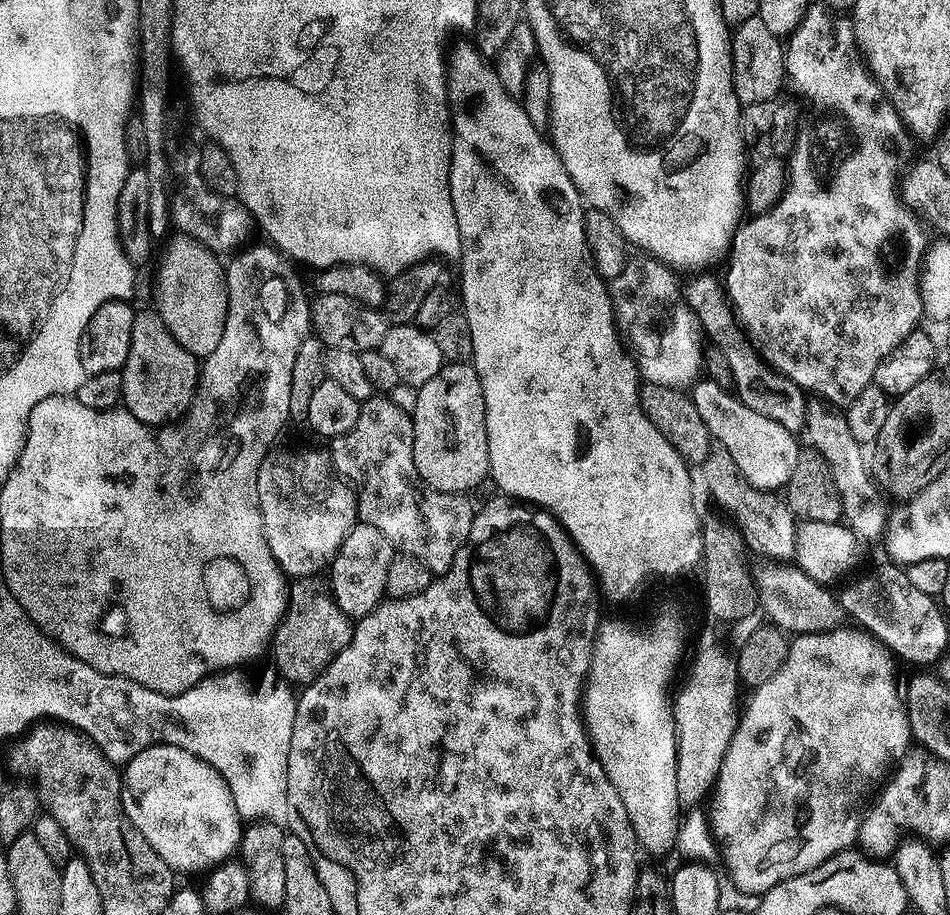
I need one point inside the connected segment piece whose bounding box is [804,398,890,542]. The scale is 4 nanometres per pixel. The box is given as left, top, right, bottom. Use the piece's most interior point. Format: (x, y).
(863, 510)

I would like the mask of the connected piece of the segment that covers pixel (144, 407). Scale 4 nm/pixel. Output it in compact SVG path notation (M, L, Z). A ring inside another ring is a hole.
M155 310L137 311L134 318L134 334L130 338L130 354L120 372L122 378L123 407L138 422L153 426L167 426L187 412L200 382L201 365L170 334L166 322Z

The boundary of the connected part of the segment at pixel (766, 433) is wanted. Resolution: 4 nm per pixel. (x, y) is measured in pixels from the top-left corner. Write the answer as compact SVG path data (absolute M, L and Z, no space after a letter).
M704 378L704 388L694 384L690 395L708 432L734 458L740 473L753 486L775 492L787 487L798 464L801 449L795 433L786 430L781 423L766 418L764 414L751 410L735 393L720 386L712 388L709 378Z

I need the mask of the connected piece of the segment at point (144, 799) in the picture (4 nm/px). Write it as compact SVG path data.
M155 744L142 750L125 768L125 781L122 782L122 804L130 822L154 846L158 858L170 866L173 873L201 872L219 867L237 855L242 835L242 817L236 809L236 800L230 794L230 786L202 758L169 744Z

